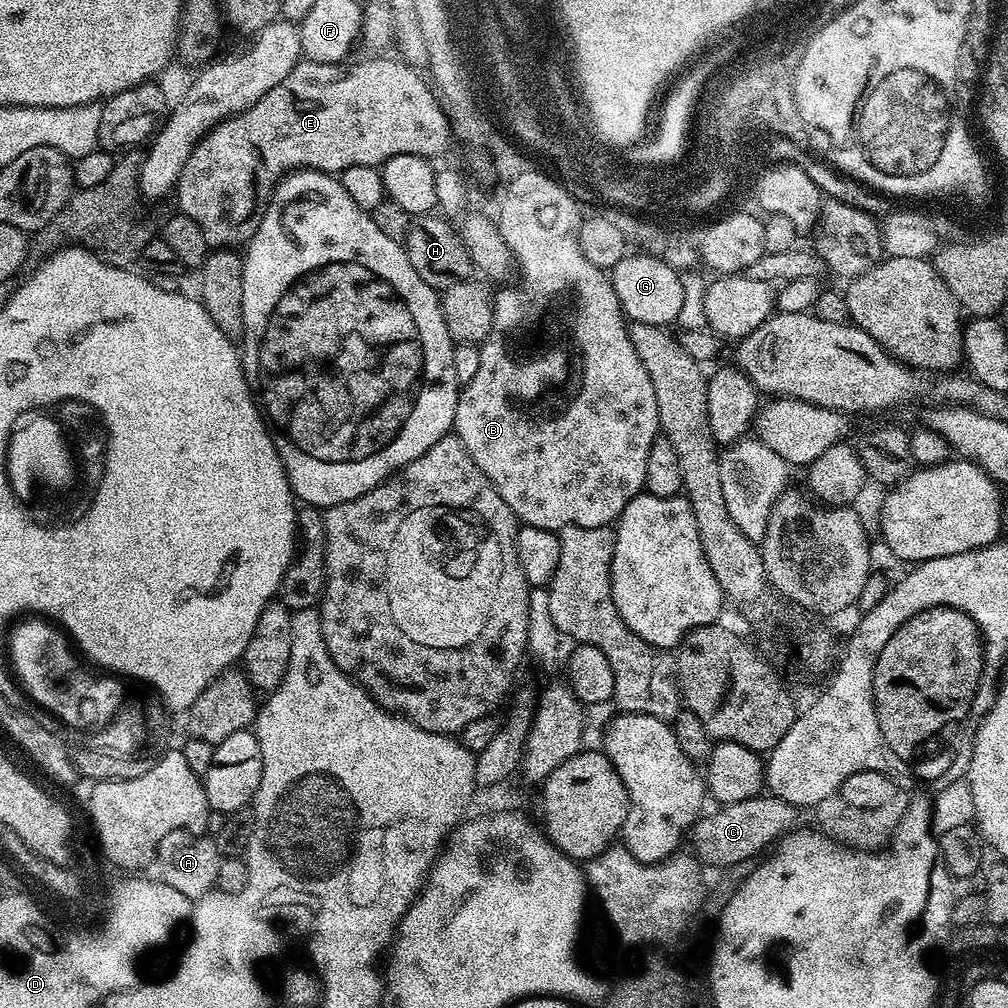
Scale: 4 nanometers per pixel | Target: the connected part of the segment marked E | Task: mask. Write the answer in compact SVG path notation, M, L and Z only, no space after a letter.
M384 54L377 56L377 60L364 60L361 64L323 64L301 59L274 90L262 94L245 112L210 129L196 143L190 158L186 158L186 166L182 166L174 197L180 203L179 211L202 226L209 249L236 250L247 245L262 222L266 202L272 199L276 185L293 170L339 174L350 166L382 166L398 154L433 158L447 150L454 133L433 85L410 65L387 60Z

